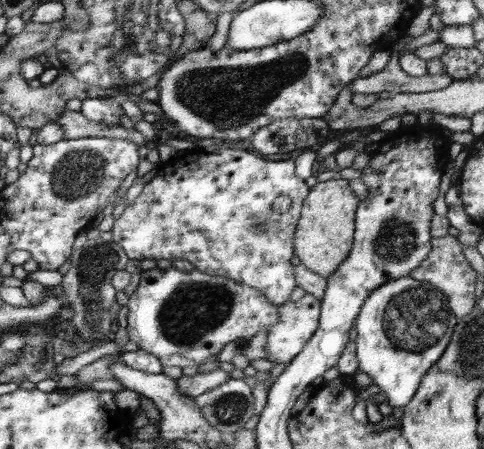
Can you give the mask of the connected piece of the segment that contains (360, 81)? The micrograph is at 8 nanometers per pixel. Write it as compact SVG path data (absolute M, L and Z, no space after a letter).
M393 53L389 63L382 71L367 77L359 76L350 83L353 94L379 94L380 92L394 93L423 93L446 88L454 79L444 75L410 76L399 65L398 55Z

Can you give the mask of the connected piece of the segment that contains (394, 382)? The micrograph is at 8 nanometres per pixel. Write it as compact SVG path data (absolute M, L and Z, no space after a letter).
M409 276L372 292L356 319L359 369L373 378L391 406L404 407L417 394L428 370L443 356L459 319L443 292Z

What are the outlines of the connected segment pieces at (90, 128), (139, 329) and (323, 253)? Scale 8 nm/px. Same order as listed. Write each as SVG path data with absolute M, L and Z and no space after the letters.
M67 110L57 118L56 123L60 123L64 139L77 140L77 138L120 138L120 140L131 141L138 146L146 144L146 137L142 132L132 128L128 130L123 125L111 125L97 123L88 120L80 111Z
M174 267L144 269L140 273L138 288L128 297L127 332L130 342L156 356L164 367L195 368L210 356L219 354L228 342L238 342L239 348L242 348L260 330L269 330L280 319L279 309L262 291L238 284L231 278L210 276L199 269L192 272L182 272Z
M344 178L332 179L312 187L304 200L302 219L295 232L296 260L325 280L339 269L354 243L356 206L360 200L348 182Z

